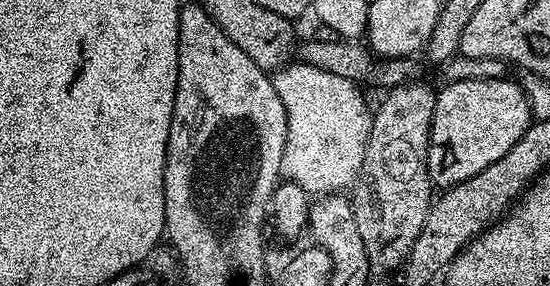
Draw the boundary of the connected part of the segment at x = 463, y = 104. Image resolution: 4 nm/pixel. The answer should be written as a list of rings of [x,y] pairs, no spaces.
[[[508,77],[450,82],[440,87],[429,133],[427,164],[434,187],[448,188],[471,180],[495,160],[507,156],[534,121],[524,89]]]

